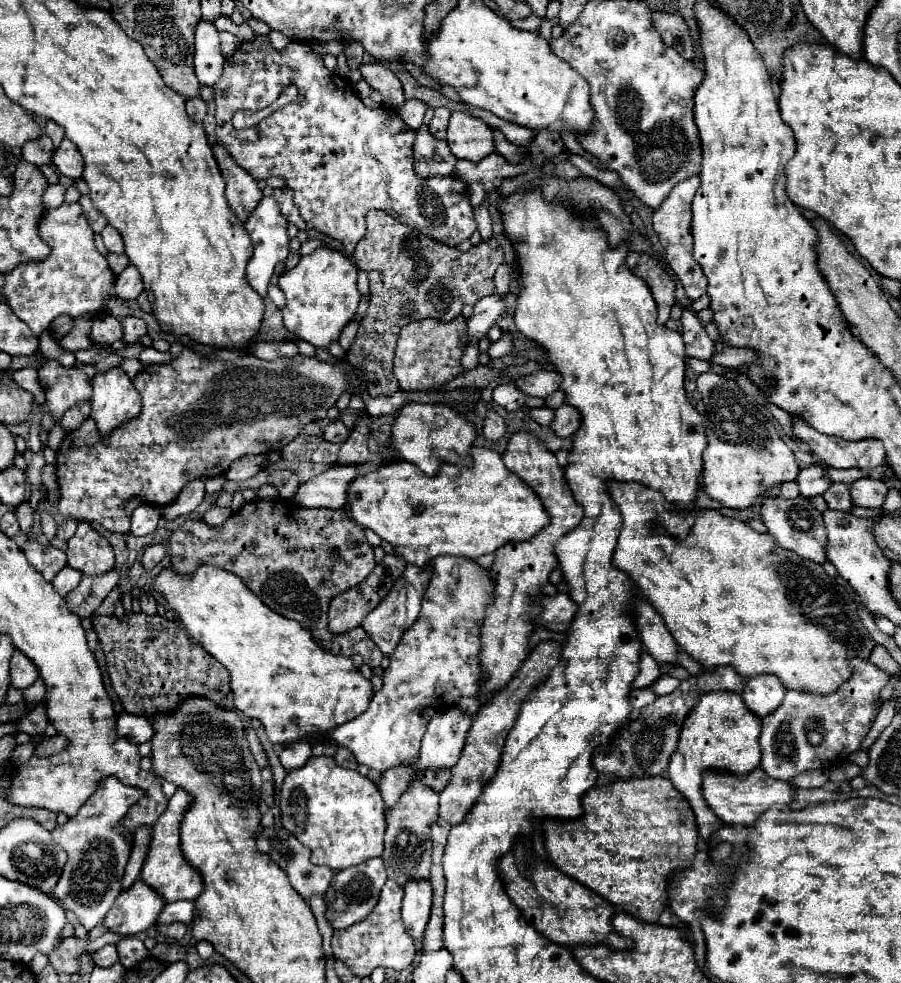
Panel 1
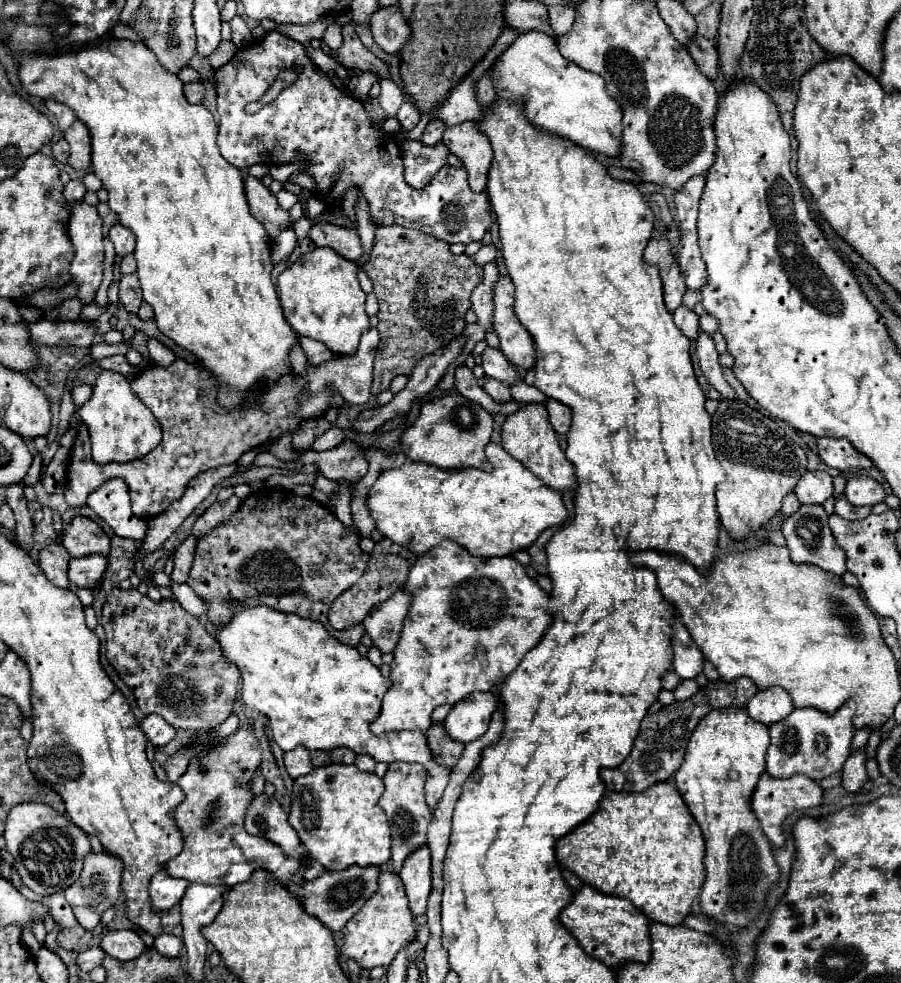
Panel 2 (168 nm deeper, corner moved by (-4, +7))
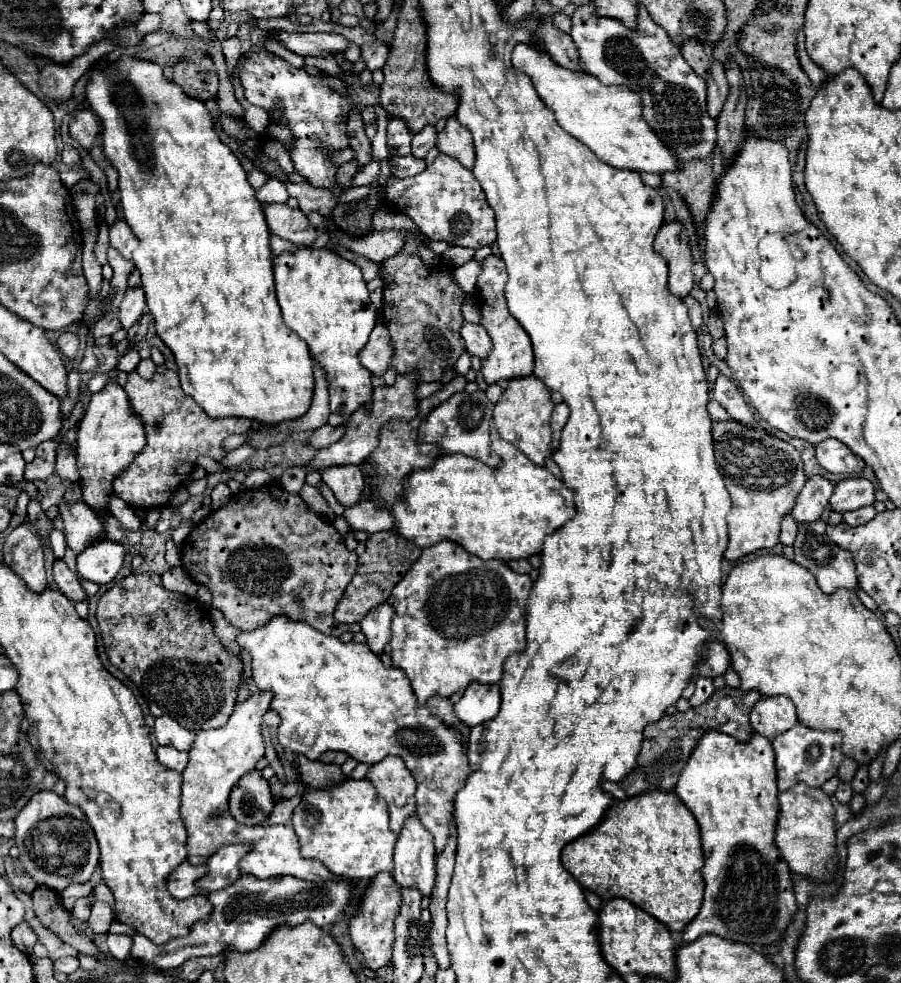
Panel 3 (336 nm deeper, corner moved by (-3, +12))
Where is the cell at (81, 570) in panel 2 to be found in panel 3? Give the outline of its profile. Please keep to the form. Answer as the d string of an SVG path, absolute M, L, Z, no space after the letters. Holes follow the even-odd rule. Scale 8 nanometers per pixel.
M100 541L86 547L76 559L76 573L98 585L110 583L124 563L124 547L114 541Z

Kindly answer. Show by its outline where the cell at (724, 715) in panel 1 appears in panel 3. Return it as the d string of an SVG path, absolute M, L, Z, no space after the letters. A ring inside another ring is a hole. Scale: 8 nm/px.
M706 731L690 753L686 767L674 787L682 803L694 813L702 831L702 851L704 851L704 901L700 913L686 925L682 941L694 941L698 935L716 933L724 939L746 943L746 945L770 945L780 939L792 913L796 911L796 899L792 889L792 877L788 863L780 857L774 845L774 823L778 817L778 787L776 787L776 767L772 741L760 733L752 733L748 741L738 741L732 735L720 731Z

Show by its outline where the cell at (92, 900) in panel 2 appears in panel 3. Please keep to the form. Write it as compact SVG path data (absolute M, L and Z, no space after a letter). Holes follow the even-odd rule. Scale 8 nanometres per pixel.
M84 897L76 899L76 903L72 907L72 915L80 921L88 921L88 917L90 917L90 899L84 899Z

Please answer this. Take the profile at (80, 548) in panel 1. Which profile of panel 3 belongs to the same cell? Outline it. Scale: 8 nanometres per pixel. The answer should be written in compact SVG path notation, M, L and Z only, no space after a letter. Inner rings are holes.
M58 503L60 515L64 519L64 535L70 549L82 553L88 545L102 541L104 525L98 515L86 503Z

